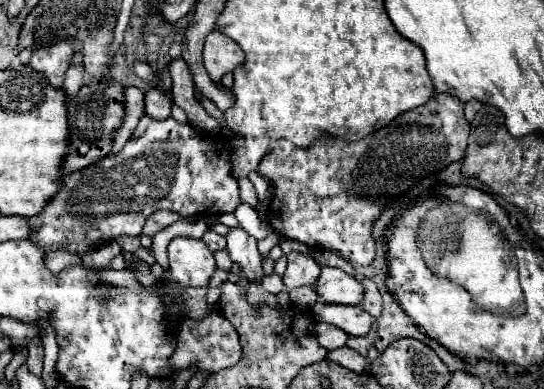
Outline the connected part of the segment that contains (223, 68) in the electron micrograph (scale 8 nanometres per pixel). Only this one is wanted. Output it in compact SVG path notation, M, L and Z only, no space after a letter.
M212 31L204 41L202 59L212 79L220 81L222 75L232 73L232 69L238 63L242 63L244 55L242 55L242 49L230 37L222 35L220 31Z

